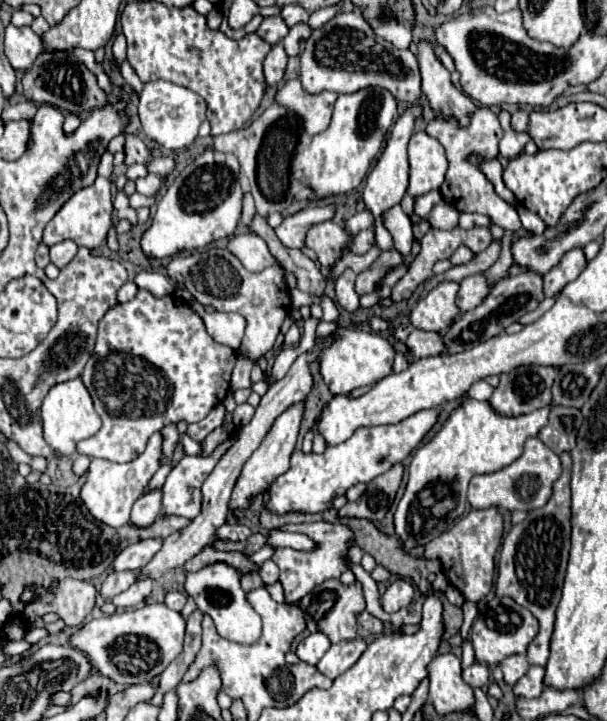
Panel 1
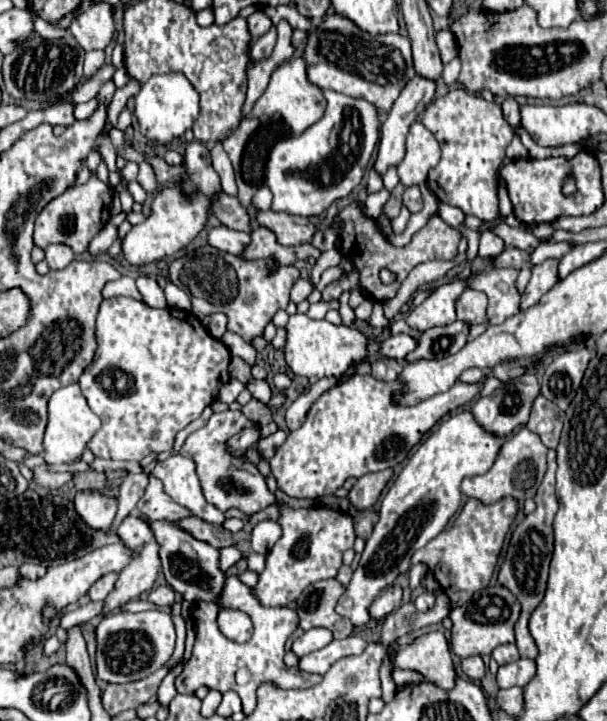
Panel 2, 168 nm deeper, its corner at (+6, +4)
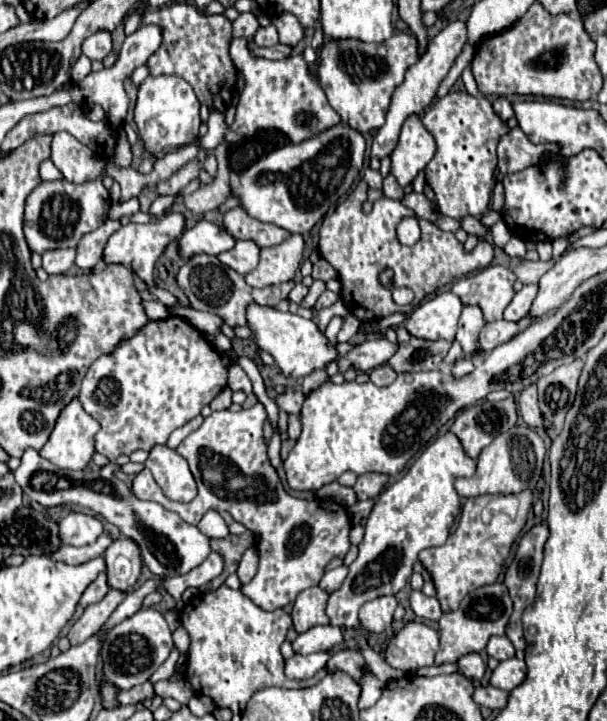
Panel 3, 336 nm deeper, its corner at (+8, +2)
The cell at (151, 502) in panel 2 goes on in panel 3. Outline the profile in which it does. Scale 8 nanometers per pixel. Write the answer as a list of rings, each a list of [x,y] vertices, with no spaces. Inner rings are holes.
[[[262,402],[236,414],[230,410],[212,412],[196,432],[180,442],[178,454],[188,460],[198,484],[198,496],[192,502],[180,504],[168,500],[164,494],[154,494],[156,490],[148,468],[136,474],[132,492],[140,500],[162,504],[188,524],[198,524],[208,510],[228,510],[236,522],[242,522],[258,536],[260,566],[256,576],[240,590],[262,610],[276,610],[292,604],[304,588],[316,586],[334,558],[346,556],[350,548],[350,520],[342,506],[326,504],[324,500],[292,498],[282,488],[280,478],[266,456],[262,436],[264,420],[266,408]]]

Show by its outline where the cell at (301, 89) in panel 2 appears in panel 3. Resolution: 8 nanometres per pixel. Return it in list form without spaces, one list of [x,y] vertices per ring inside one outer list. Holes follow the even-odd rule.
[[[234,38],[230,46],[234,66],[242,72],[246,86],[236,106],[232,130],[242,136],[252,136],[256,130],[280,130],[294,144],[340,122],[336,110],[328,104],[318,80],[308,76],[308,64],[302,54],[292,54],[284,60],[266,60],[254,56],[248,48],[248,38]]]

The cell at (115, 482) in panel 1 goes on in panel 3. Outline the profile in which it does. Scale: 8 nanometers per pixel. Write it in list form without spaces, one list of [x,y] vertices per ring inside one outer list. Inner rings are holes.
[[[70,512],[64,520],[60,520],[60,538],[64,540],[64,544],[70,546],[92,544],[102,532],[104,532],[102,522],[88,514]]]

